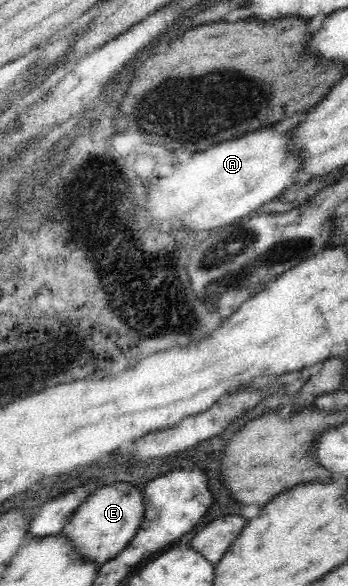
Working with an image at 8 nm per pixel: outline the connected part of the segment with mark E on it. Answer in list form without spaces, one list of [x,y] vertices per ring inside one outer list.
[[[113,483],[101,486],[77,507],[62,529],[62,535],[66,535],[69,542],[73,543],[81,558],[86,557],[89,562],[100,563],[102,566],[126,547],[143,521],[144,499],[140,486]]]

